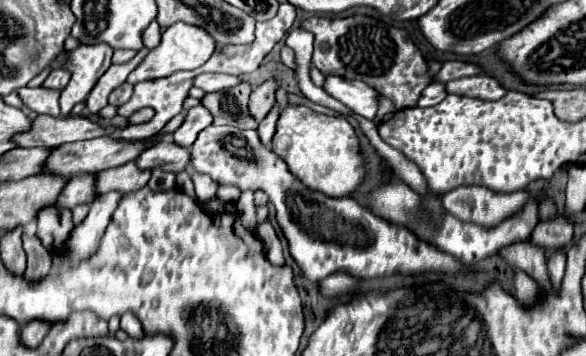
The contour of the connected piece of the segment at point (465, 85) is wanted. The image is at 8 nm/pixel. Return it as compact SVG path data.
M487 75L464 77L446 83L446 93L466 95L482 100L497 101L506 94L506 90L497 80Z

